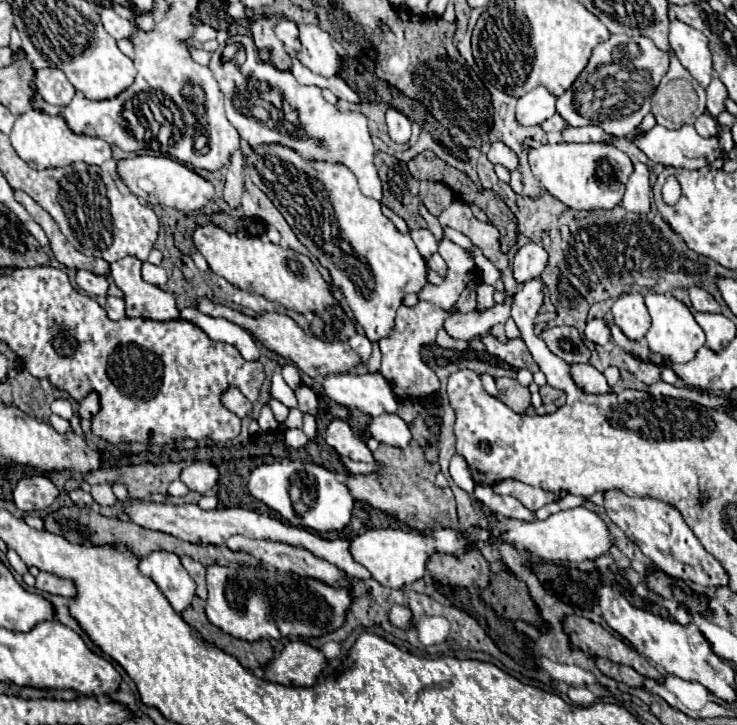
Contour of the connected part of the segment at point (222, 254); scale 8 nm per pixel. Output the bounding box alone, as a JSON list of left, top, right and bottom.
[193,224,335,314]

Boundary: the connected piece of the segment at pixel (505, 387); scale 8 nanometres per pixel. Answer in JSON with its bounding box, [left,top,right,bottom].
[497,378,531,414]

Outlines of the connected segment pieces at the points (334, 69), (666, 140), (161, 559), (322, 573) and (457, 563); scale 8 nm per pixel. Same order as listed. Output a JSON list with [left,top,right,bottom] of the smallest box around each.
[[297,22,339,76],[629,124,721,168],[139,552,195,614],[227,534,347,586],[427,548,491,588]]

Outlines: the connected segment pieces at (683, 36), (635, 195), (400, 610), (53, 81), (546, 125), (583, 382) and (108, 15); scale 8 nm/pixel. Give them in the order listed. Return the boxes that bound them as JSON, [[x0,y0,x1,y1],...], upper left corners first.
[[669,20,713,88],[621,162,651,214],[389,606,411,628],[37,68,75,104],[541,114,567,144],[569,364,611,394],[97,6,131,38]]

